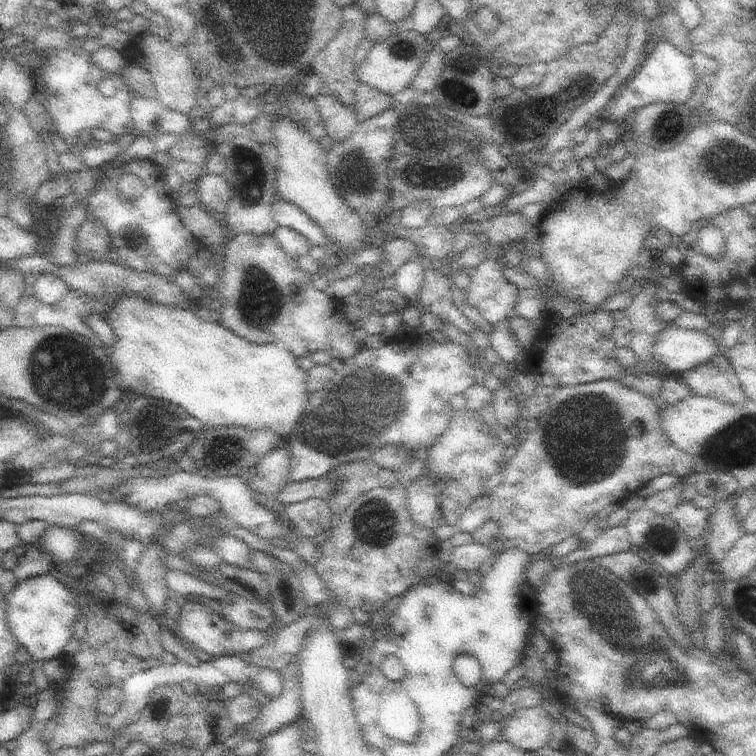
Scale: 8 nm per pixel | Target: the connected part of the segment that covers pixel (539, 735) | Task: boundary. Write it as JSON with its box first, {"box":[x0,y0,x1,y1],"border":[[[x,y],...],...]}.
{"box":[503,706,553,754],"border":[[[543,706],[519,708],[503,720],[503,738],[525,752],[537,754],[551,740],[551,726],[553,720]]]}

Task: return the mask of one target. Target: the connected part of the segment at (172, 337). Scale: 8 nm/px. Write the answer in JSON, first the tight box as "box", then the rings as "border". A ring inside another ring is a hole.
{"box":[107,296,309,438],"border":[[[131,296],[131,298],[121,298],[117,304],[109,306],[107,304],[107,324],[111,326],[113,330],[113,336],[115,336],[115,342],[113,346],[109,348],[109,356],[111,356],[111,362],[115,366],[115,374],[121,382],[121,386],[127,386],[129,388],[129,394],[131,396],[147,396],[147,398],[155,398],[155,400],[165,400],[165,402],[171,402],[171,404],[177,404],[181,408],[185,408],[185,412],[189,412],[193,418],[197,418],[203,428],[215,428],[215,426],[237,426],[237,428],[249,428],[249,430],[271,430],[273,434],[277,434],[279,438],[287,438],[289,434],[295,432],[295,428],[299,426],[299,422],[303,420],[303,414],[307,414],[307,406],[309,406],[309,390],[307,390],[307,370],[303,370],[299,364],[297,364],[297,356],[289,352],[287,346],[283,344],[253,344],[249,340],[243,340],[241,336],[233,334],[231,330],[227,330],[223,324],[217,324],[217,322],[209,322],[209,320],[203,320],[199,316],[195,316],[195,310],[187,310],[187,306],[163,306],[163,304],[147,304],[143,298],[139,296]]]}

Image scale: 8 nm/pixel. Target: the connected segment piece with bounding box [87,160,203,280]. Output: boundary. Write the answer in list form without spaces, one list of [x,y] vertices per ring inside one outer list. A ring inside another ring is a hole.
[[[127,160],[111,168],[107,162],[99,168],[103,168],[103,174],[99,174],[99,180],[95,182],[91,196],[87,198],[87,214],[107,230],[111,246],[115,246],[117,250],[117,260],[123,266],[133,268],[137,272],[159,274],[169,280],[177,270],[187,268],[189,256],[195,256],[197,248],[203,246],[177,216],[171,188],[165,182],[165,168],[155,164],[153,160]],[[121,174],[139,176],[145,184],[145,192],[131,202],[125,200],[117,190]]]

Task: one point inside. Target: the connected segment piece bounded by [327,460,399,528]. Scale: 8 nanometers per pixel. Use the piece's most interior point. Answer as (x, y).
(357, 478)

